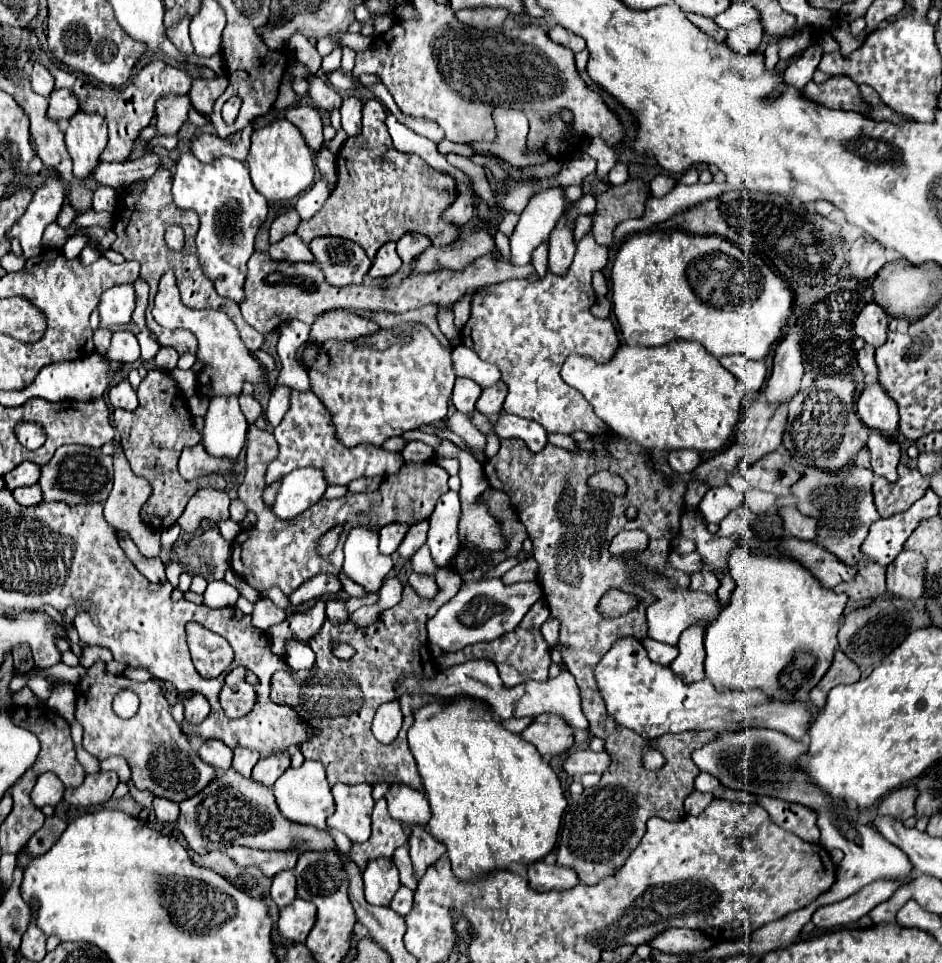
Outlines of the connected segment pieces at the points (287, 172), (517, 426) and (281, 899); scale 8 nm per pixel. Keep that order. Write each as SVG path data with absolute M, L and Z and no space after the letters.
M278 117L270 125L258 127L252 133L252 147L248 153L248 169L252 183L260 195L264 195L268 201L286 201L300 193L304 193L312 183L316 175L316 165L312 151L308 149L300 129L292 125L288 119Z
M500 413L498 421L494 425L494 433L500 439L520 439L520 441L524 441L524 445L532 453L542 451L548 443L546 441L548 433L536 421L528 421L528 419L522 419L522 417L516 417L516 415L506 415L506 413Z
M292 871L278 873L278 875L274 877L270 895L272 895L272 899L274 899L274 903L276 903L278 907L290 905L290 903L296 899L296 879L294 879L294 873L292 873Z

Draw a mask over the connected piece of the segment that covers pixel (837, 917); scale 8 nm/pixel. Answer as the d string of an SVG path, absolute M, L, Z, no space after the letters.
M880 879L874 881L870 885L866 885L864 889L860 889L858 893L820 907L814 915L812 915L812 923L820 929L832 929L838 925L846 925L846 923L854 923L860 917L868 915L876 905L892 899L892 893L896 893L896 889L904 885L904 881L900 879Z

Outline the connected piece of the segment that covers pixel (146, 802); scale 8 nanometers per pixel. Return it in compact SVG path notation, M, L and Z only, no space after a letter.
M128 781L128 789L130 789L130 797L132 797L134 801L138 801L138 803L144 805L144 807L150 807L150 805L152 805L154 795L152 795L150 791L140 791L140 789L136 789L130 781Z

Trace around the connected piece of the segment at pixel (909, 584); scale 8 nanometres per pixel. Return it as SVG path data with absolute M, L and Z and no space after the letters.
M902 551L888 565L888 591L894 597L916 601L924 593L924 557L916 551Z

